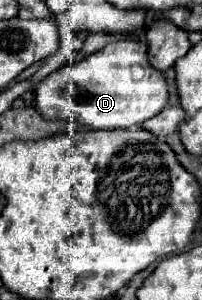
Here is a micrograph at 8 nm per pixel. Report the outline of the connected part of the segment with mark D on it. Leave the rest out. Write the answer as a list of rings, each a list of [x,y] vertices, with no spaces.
[[[123,39],[109,43],[105,49],[91,53],[83,57],[77,63],[69,63],[51,75],[47,75],[43,81],[35,87],[35,107],[43,115],[43,119],[63,119],[63,121],[75,121],[79,125],[91,127],[91,129],[129,129],[135,125],[141,125],[143,121],[155,117],[163,107],[167,105],[167,83],[161,71],[155,71],[147,63],[147,47],[139,39]]]

